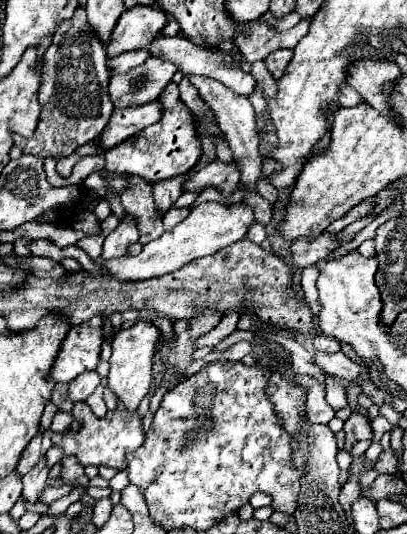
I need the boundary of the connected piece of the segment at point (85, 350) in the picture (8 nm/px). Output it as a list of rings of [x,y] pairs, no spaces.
[[[95,316],[79,326],[73,326],[65,340],[61,342],[61,350],[51,366],[49,382],[71,382],[79,374],[87,370],[95,370],[99,364],[99,352],[103,342],[103,318]]]

